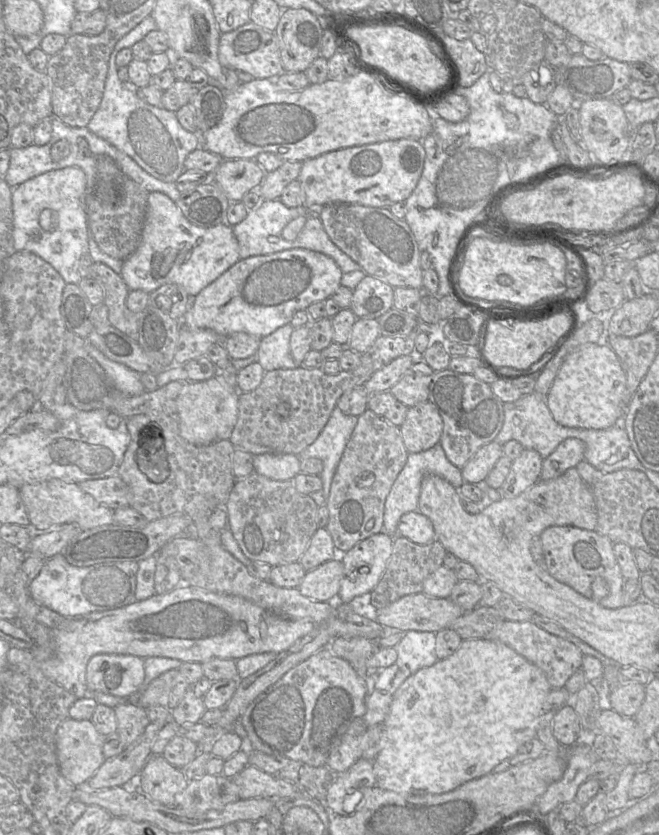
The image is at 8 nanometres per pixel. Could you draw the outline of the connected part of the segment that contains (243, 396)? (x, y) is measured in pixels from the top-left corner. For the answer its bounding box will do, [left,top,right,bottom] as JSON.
[229,330,420,455]

